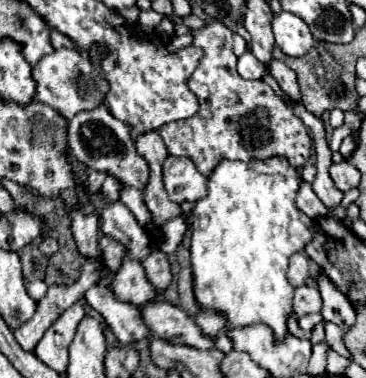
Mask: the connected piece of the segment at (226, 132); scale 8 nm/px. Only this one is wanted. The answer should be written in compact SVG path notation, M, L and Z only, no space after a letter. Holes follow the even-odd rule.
M206 22L206 26L190 30L190 34L194 38L192 44L204 50L204 58L188 78L188 88L196 94L200 110L192 118L160 126L158 132L168 152L178 158L190 158L204 178L208 178L224 158L250 162L252 158L282 156L288 158L292 166L302 168L312 152L312 138L306 126L268 84L238 76L236 56L232 52L232 30L220 22ZM220 60L228 62L220 68Z

